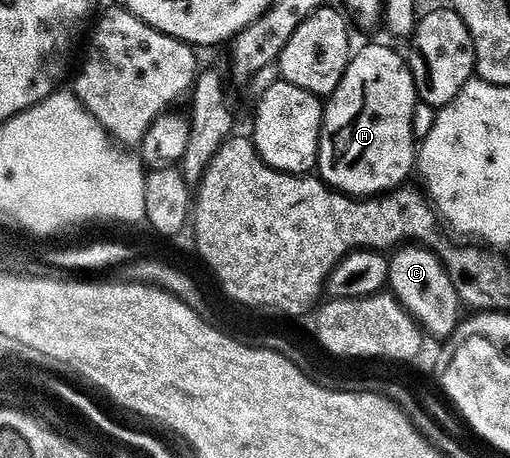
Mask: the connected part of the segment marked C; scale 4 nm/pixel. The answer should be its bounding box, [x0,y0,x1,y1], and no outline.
[389,243,464,338]

